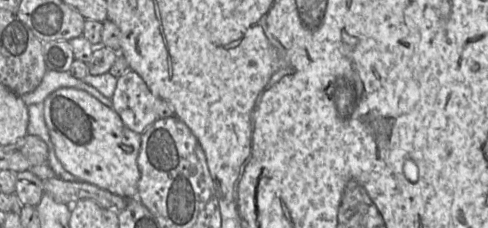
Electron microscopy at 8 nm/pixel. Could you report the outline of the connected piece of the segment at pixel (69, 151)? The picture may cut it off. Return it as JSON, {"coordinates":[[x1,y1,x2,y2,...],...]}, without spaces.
{"coordinates":[[63,87,42,103,43,114,57,158,79,181,124,198,137,197,140,171,137,158,141,135,125,126,118,113,86,91]]}

